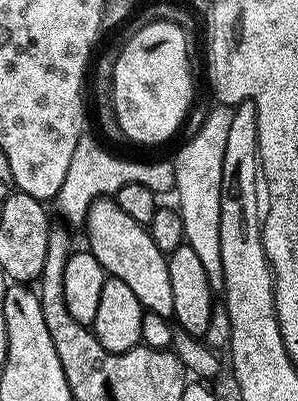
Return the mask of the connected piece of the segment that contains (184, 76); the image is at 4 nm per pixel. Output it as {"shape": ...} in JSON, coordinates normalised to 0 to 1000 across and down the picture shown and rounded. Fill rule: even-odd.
{"shape":[[[584,47],[520,50],[483,70],[466,70],[426,100],[426,112],[399,120],[386,157],[386,192],[372,207],[386,292],[399,327],[453,359],[547,359],[614,309],[641,247],[654,239],[654,209],[641,202],[641,150],[628,142],[631,82],[591,65]]]}

